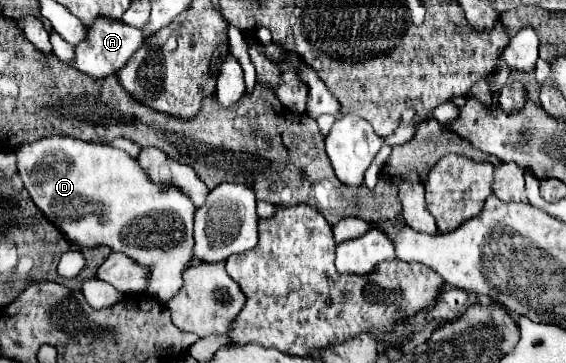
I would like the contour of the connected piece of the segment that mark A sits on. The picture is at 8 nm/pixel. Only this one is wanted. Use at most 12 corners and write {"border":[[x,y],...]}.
{"border":[[99,17],[75,45],[75,67],[103,79],[145,41],[143,29]]}

